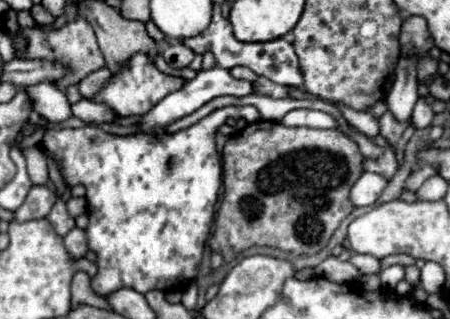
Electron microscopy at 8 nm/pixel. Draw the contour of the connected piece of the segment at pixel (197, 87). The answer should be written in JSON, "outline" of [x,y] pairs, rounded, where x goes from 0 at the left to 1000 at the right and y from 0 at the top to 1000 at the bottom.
{"outline":[[[473,210],[464,223],[442,223],[433,248],[416,254],[402,279],[376,292],[367,310],[358,310],[327,361],[318,361],[318,392],[313,392],[313,411],[318,417],[358,417],[367,392],[411,367],[411,361],[424,361],[429,348],[438,348],[442,335],[451,335],[456,323],[464,323],[469,310],[487,304],[487,298],[522,298],[522,304],[544,304],[544,298],[558,298],[562,292],[562,260],[553,254],[527,254],[513,241],[513,229],[504,216],[491,216],[491,210]]]}

